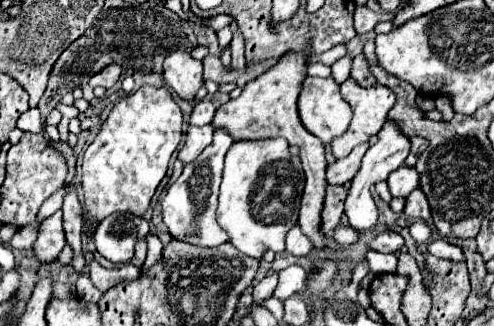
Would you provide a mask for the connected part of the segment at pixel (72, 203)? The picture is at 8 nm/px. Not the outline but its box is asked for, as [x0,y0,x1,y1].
[62,186,84,274]

